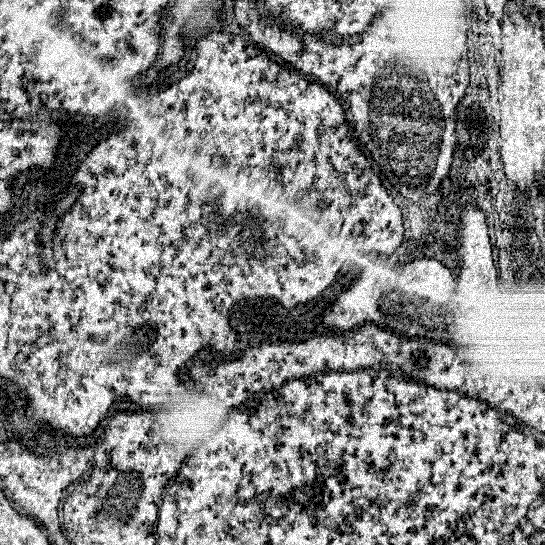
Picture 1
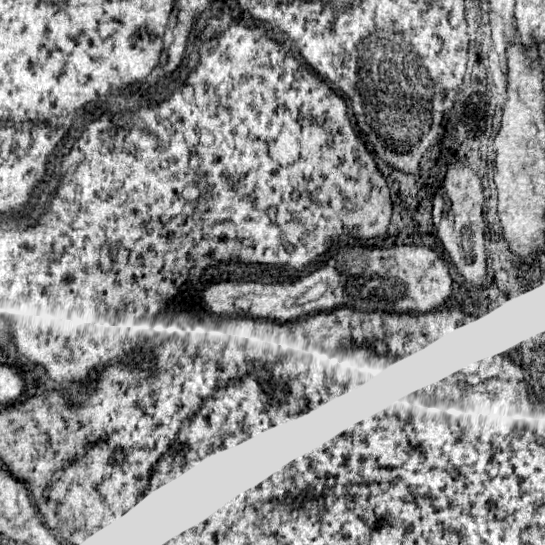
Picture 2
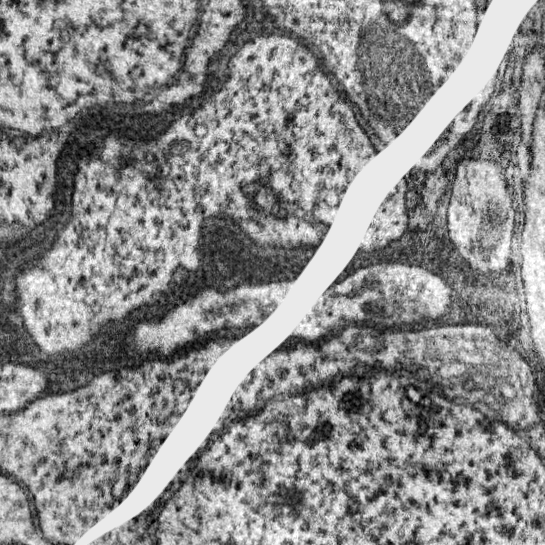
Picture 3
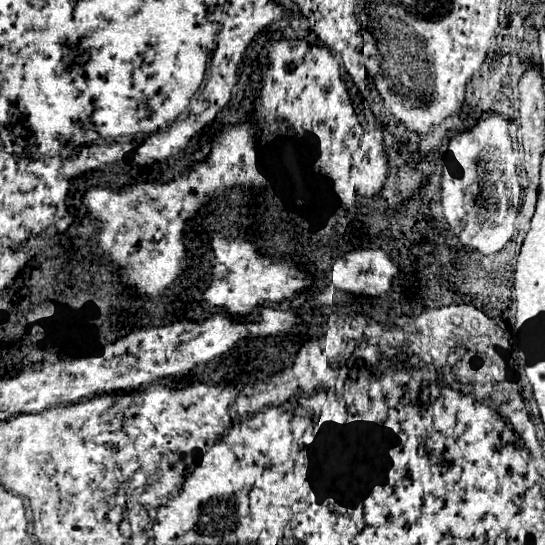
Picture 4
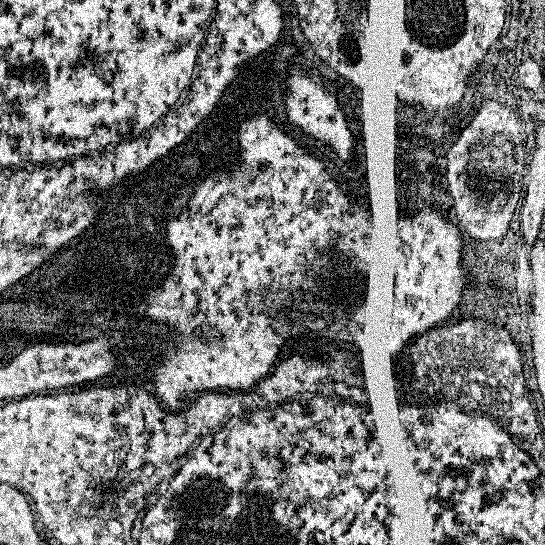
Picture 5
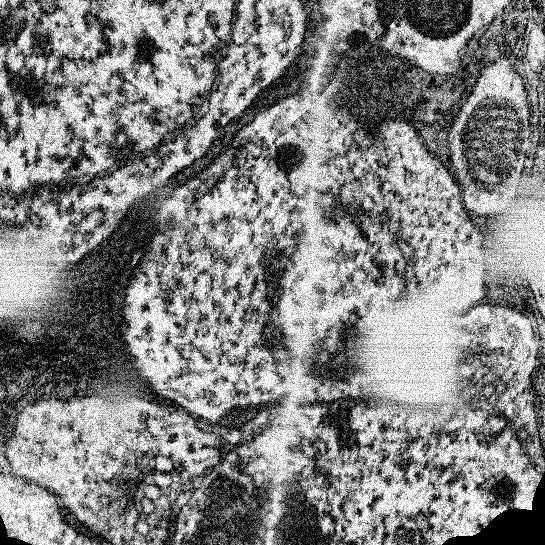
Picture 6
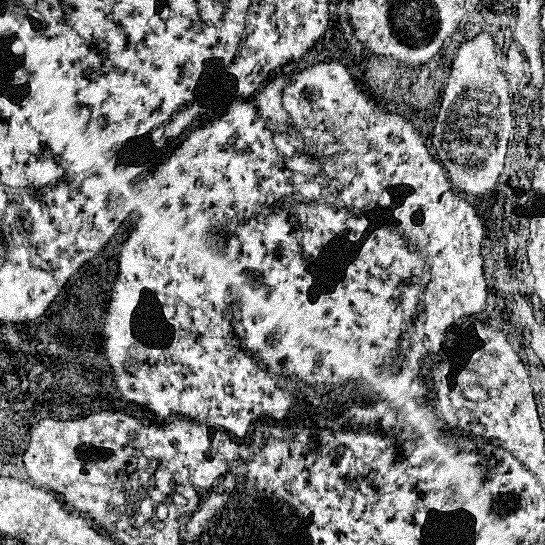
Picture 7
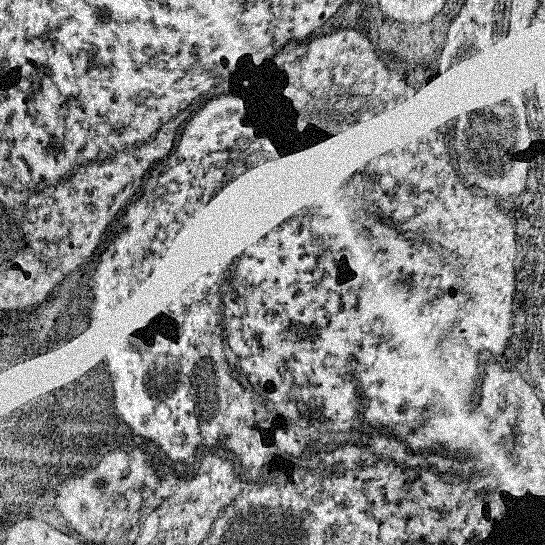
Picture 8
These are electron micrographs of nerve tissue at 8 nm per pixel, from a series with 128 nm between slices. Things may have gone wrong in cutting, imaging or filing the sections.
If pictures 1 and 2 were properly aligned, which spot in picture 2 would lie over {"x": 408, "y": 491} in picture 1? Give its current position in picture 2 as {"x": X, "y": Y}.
{"x": 410, "y": 492}

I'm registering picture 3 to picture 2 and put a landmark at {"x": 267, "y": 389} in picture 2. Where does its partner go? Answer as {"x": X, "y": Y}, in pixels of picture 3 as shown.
{"x": 281, "y": 415}

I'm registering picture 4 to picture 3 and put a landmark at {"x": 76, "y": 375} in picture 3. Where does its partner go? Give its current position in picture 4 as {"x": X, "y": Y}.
{"x": 71, "y": 390}

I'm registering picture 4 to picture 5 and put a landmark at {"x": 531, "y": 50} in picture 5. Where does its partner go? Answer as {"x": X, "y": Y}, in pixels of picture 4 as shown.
{"x": 527, "y": 36}

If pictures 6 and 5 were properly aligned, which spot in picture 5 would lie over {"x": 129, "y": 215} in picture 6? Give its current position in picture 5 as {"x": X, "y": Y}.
{"x": 125, "y": 199}

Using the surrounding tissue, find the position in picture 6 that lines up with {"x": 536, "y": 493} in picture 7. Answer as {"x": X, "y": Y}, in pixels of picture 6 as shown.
{"x": 532, "y": 476}

